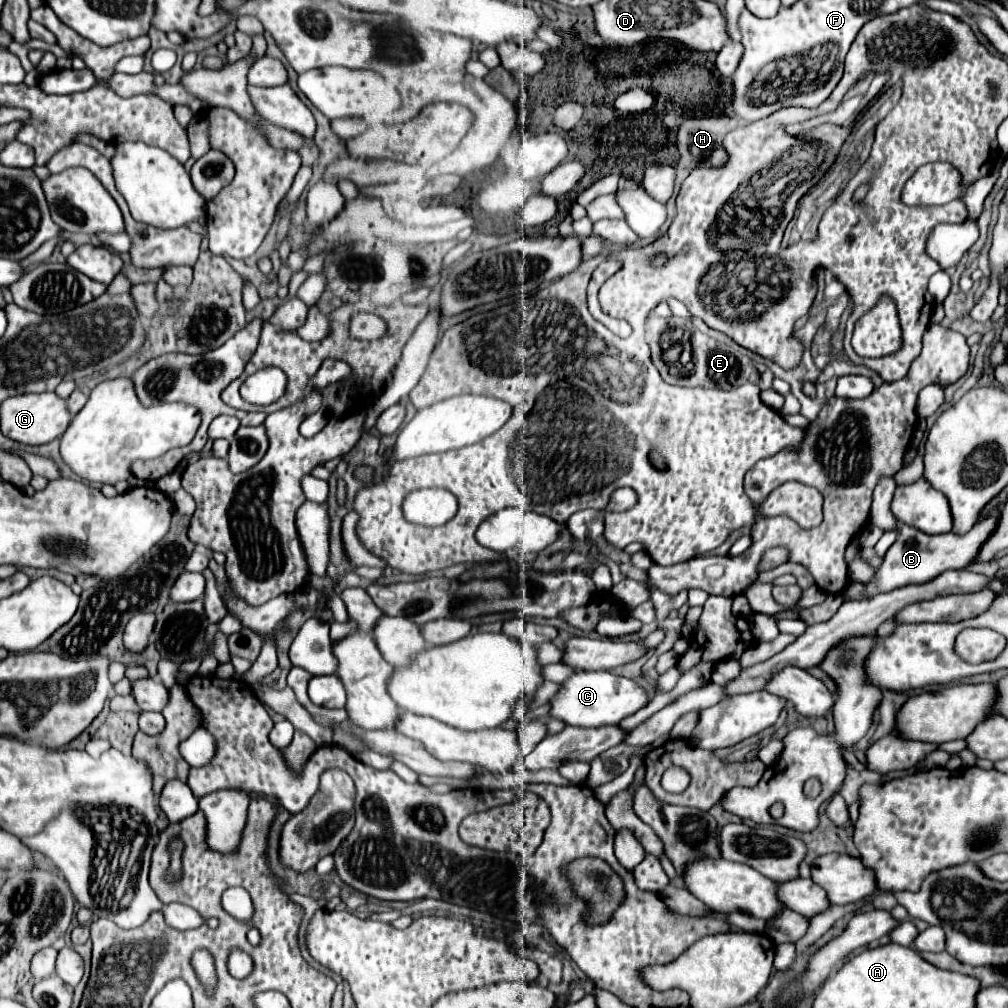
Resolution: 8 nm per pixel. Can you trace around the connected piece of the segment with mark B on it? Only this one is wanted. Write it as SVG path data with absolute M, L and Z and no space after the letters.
M991 513L989 517L985 517L979 523L975 523L973 529L969 533L965 533L965 535L955 535L955 533L927 535L927 533L915 529L915 527L901 525L897 541L885 553L885 559L879 565L879 569L875 571L875 575L871 577L871 581L867 581L867 583L853 583L847 589L847 597L849 599L857 599L857 597L871 599L871 597L875 597L879 593L889 593L889 591L905 587L905 585L927 583L927 581L939 577L943 571L949 571L949 569L963 569L963 567L967 567L975 559L979 547L983 545L983 539L987 539L991 535L991 531L995 529L997 517L999 517L999 513Z

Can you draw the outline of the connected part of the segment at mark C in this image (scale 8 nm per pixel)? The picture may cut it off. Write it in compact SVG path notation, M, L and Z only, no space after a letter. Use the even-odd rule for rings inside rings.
M581 671L569 677L561 691L551 699L549 715L565 721L567 725L579 727L603 727L603 725L619 725L629 715L637 713L649 703L649 693L637 681L613 675L609 671Z

